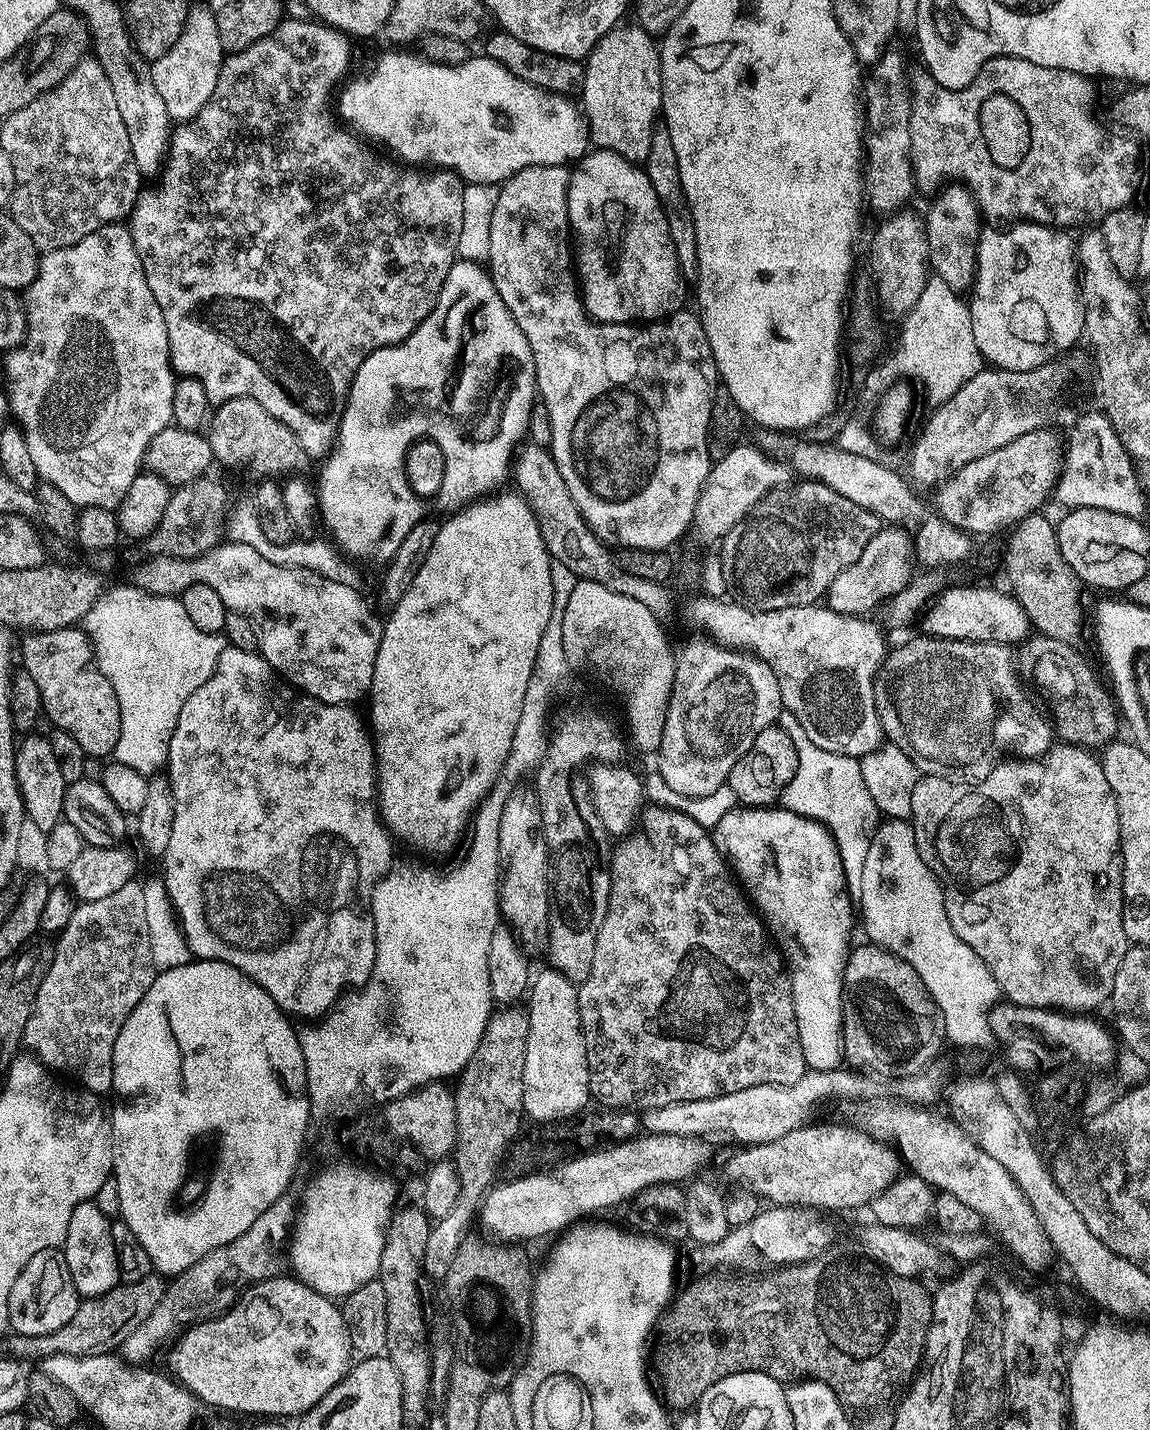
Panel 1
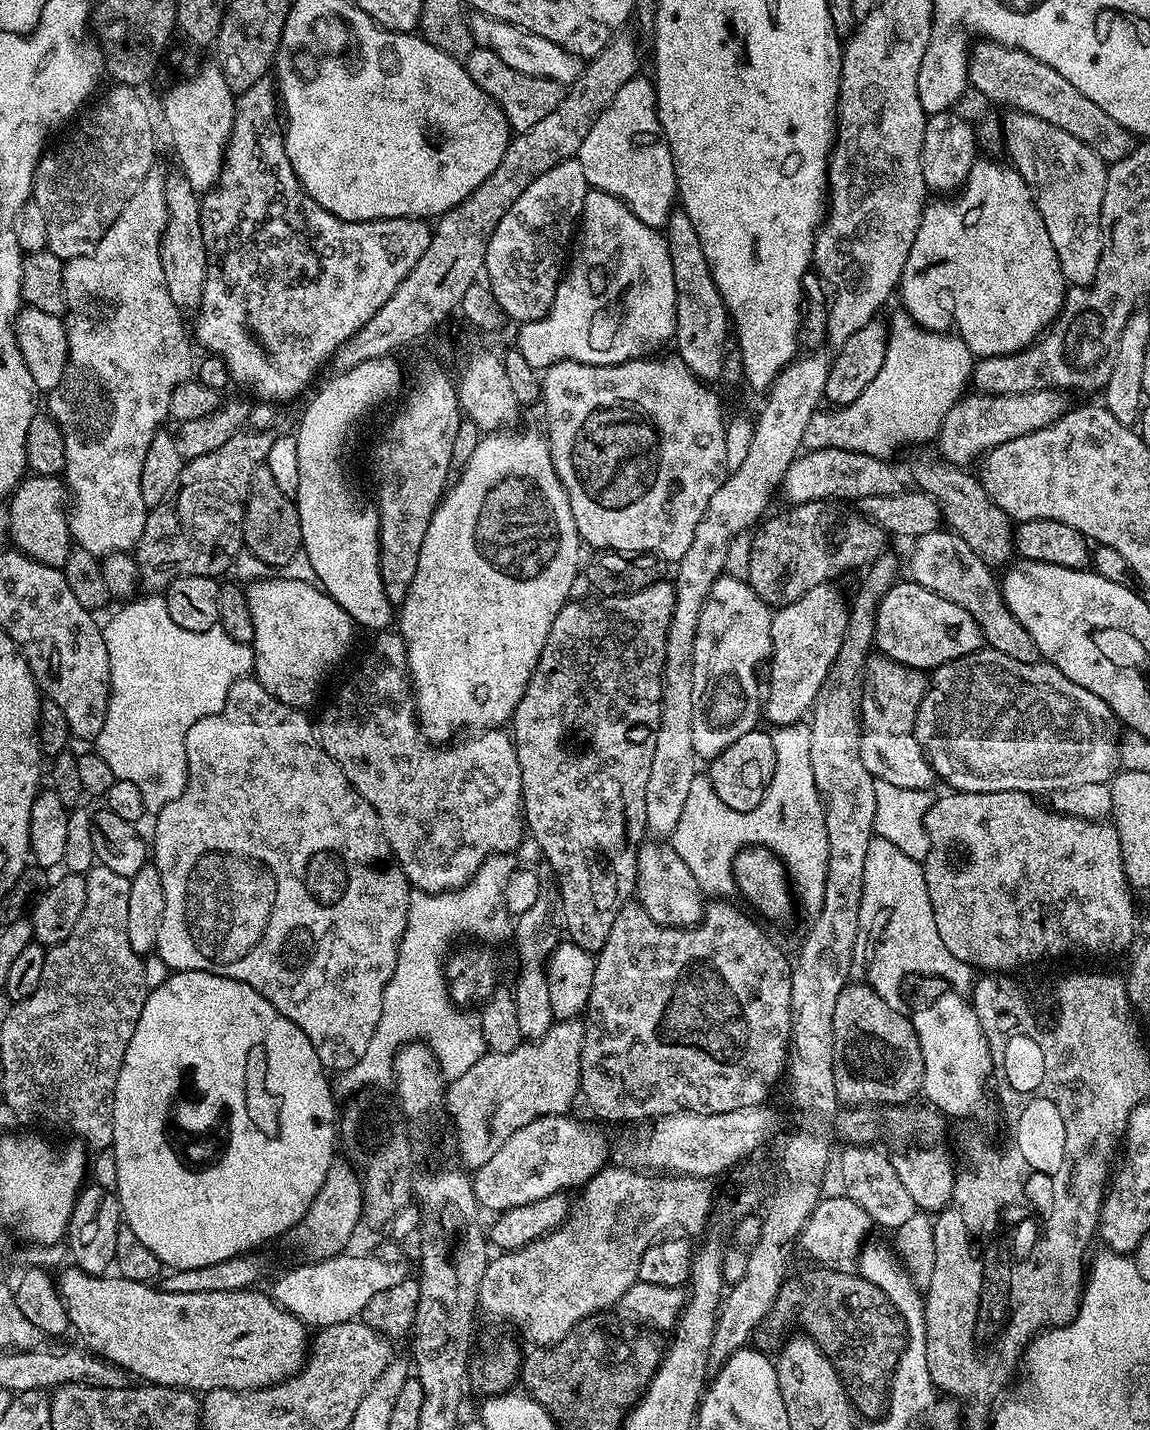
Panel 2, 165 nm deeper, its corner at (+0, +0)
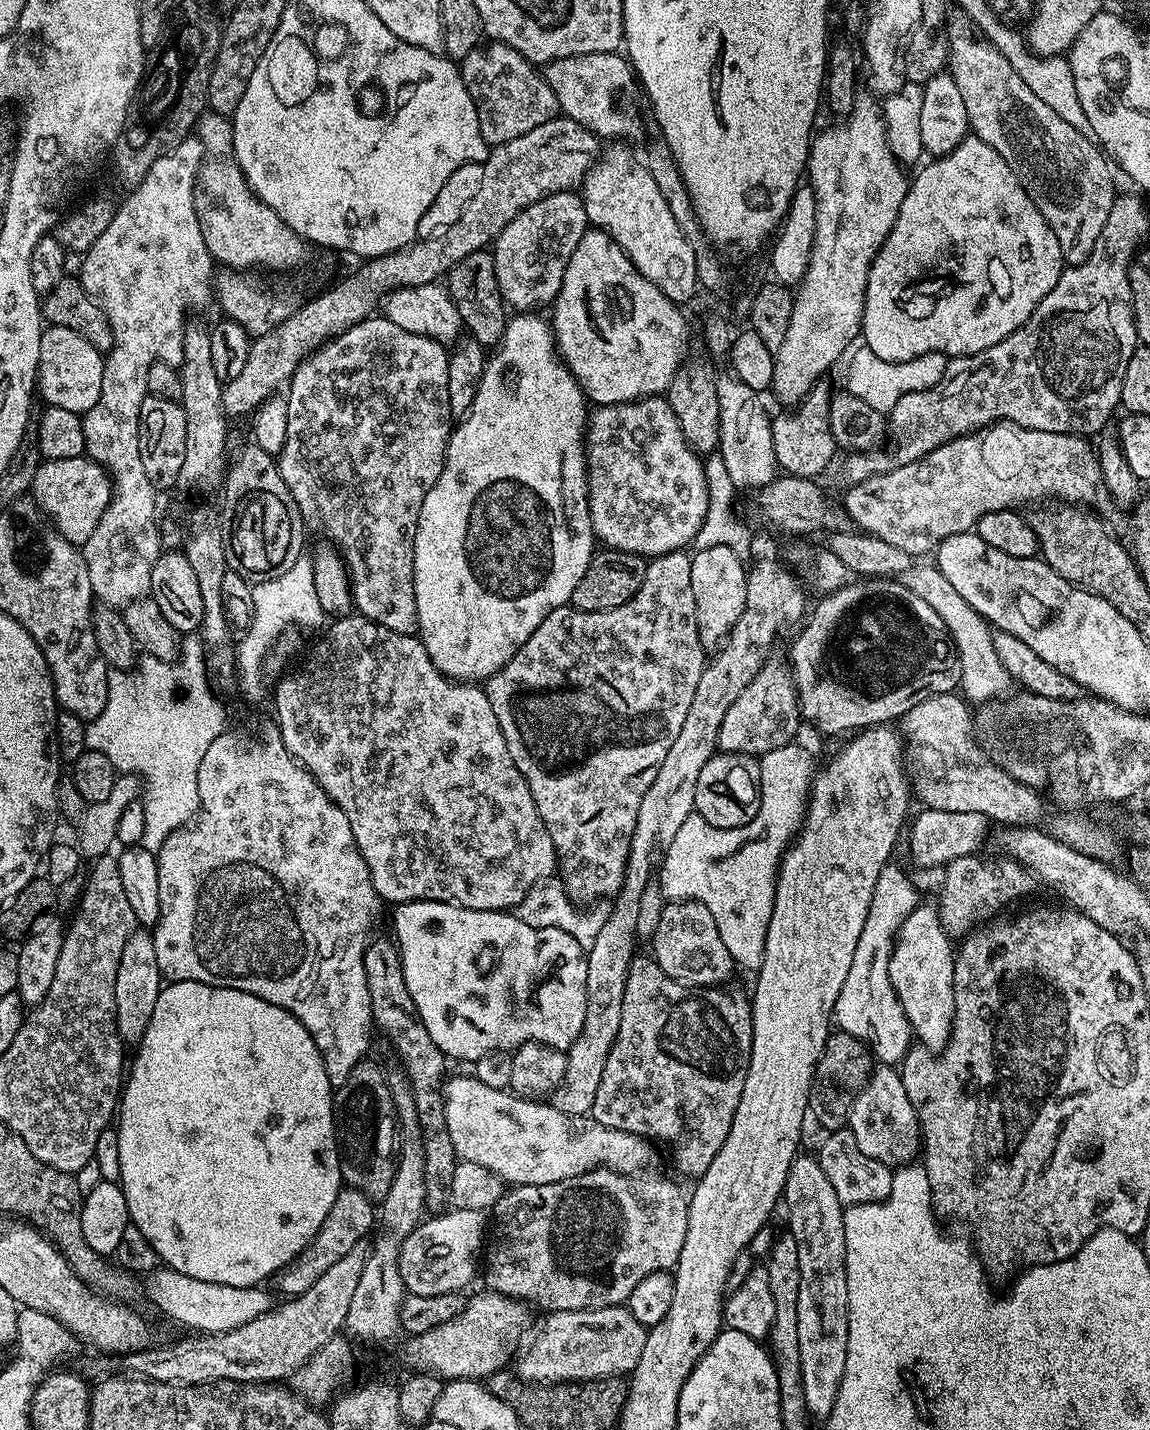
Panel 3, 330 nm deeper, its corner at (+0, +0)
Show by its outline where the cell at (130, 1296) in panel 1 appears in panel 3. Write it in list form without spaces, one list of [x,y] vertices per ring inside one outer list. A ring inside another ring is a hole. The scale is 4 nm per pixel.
[[[341,1187],[338,1198],[334,1198],[334,1206],[330,1206],[330,1214],[326,1214],[326,1222],[322,1222],[322,1230],[318,1230],[318,1234],[308,1243],[306,1250],[302,1250],[302,1254],[298,1254],[288,1265],[276,1271],[270,1284],[273,1284],[284,1298],[301,1296],[306,1290],[310,1290],[310,1286],[314,1286],[314,1282],[318,1282],[318,1278],[322,1278],[322,1274],[326,1274],[326,1270],[330,1270],[330,1266],[334,1266],[334,1262],[346,1258],[346,1254],[350,1254],[354,1246],[369,1239],[377,1215],[374,1201],[370,1197],[357,1188]]]

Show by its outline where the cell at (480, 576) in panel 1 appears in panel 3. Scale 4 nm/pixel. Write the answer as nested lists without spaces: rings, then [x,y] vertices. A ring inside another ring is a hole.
[[[516,314],[507,321],[499,341],[491,349],[478,382],[474,402],[468,413],[453,427],[444,451],[442,474],[436,485],[426,494],[416,523],[414,538],[414,598],[416,599],[416,627],[421,642],[430,654],[430,662],[438,666],[444,676],[461,682],[484,682],[502,670],[510,658],[538,630],[538,626],[555,608],[565,607],[574,594],[574,586],[582,582],[588,563],[594,555],[594,533],[588,509],[588,462],[584,459],[584,441],[590,415],[590,404],[580,383],[572,376],[556,350],[556,337],[551,323],[540,314]]]

